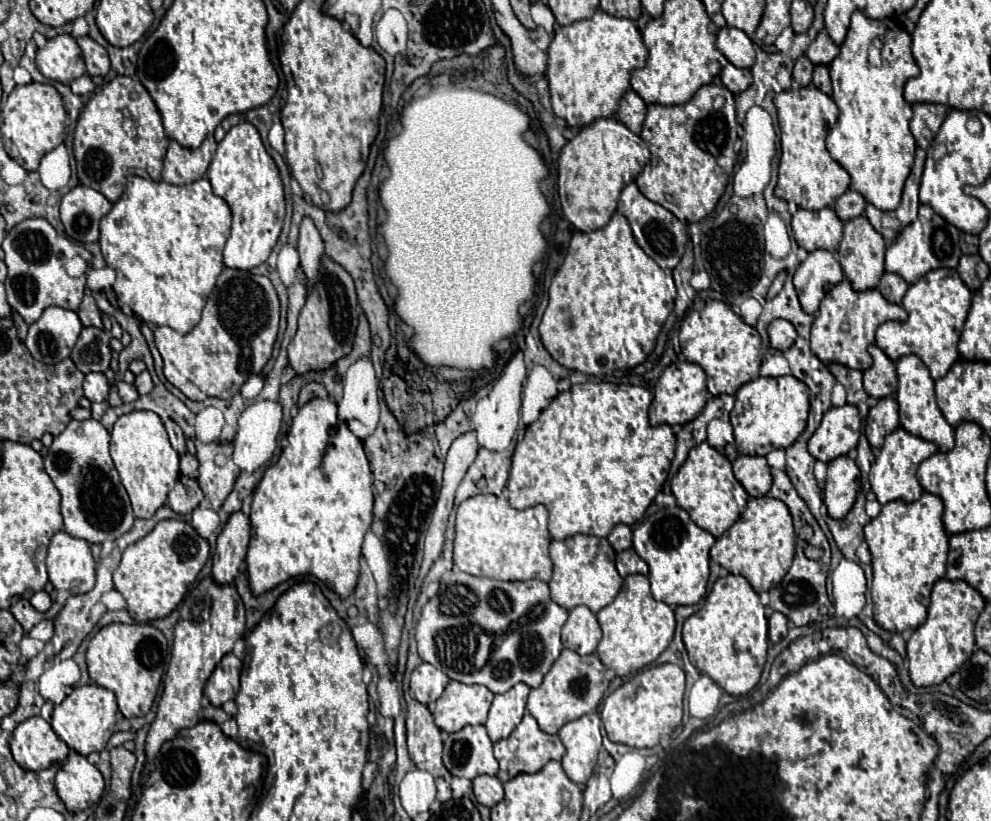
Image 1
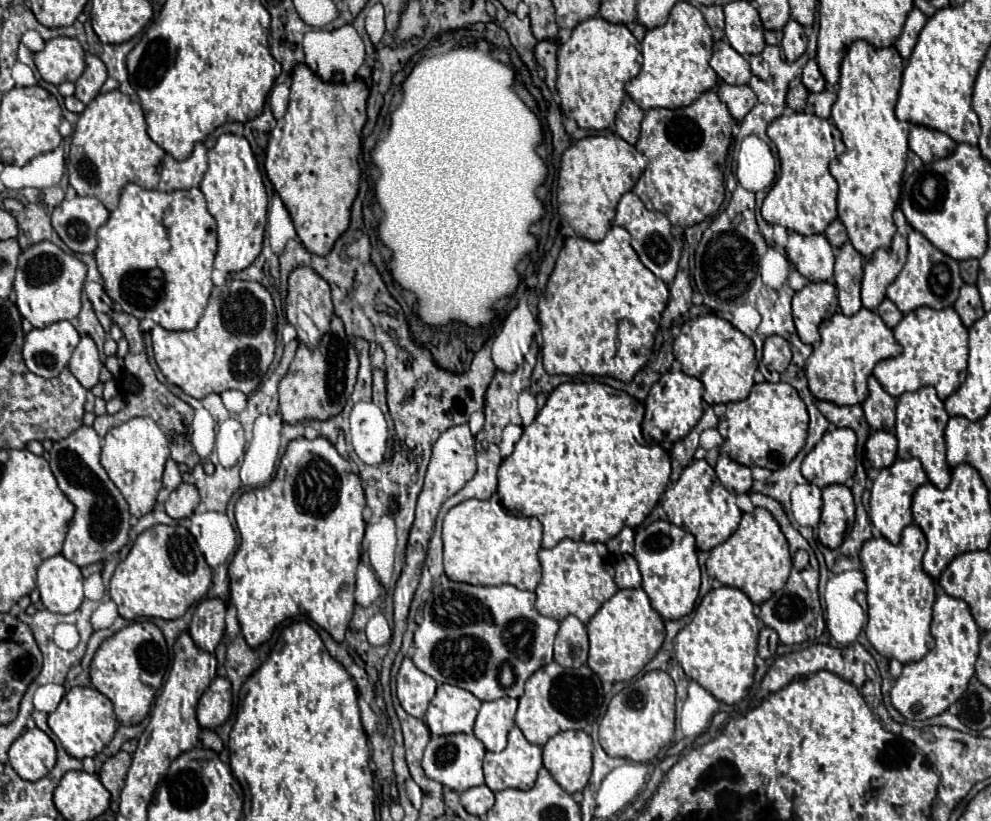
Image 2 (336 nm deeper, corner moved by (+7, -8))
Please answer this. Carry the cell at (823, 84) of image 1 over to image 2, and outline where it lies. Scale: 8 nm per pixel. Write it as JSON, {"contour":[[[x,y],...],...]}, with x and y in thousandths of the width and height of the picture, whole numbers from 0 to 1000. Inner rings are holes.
{"contour":[[[829,110],[829,112],[817,112],[815,114],[815,127],[813,136],[819,136],[827,144],[838,144],[838,132],[844,122],[844,114],[840,110]]]}

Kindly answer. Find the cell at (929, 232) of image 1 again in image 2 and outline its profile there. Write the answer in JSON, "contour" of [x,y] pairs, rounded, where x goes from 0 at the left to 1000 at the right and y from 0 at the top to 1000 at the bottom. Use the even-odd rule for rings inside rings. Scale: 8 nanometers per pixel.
{"contour":[[[920,280],[916,285],[916,317],[910,326],[910,331],[904,336],[904,341],[896,348],[894,361],[914,382],[920,380],[928,373],[938,373],[938,375],[955,375],[961,373],[963,365],[967,363],[969,348],[973,346],[967,331],[967,319],[963,314],[959,314],[957,309],[949,307],[945,300],[940,300],[928,283]]]}

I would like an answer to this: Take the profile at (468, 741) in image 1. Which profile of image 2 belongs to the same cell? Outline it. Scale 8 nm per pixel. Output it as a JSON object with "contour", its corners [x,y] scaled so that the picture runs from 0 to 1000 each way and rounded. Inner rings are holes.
{"contour":[[[452,894],[452,896],[436,896],[428,914],[426,935],[432,948],[444,952],[446,957],[466,965],[478,957],[488,955],[486,943],[486,926],[488,926],[490,911],[478,894]]]}

